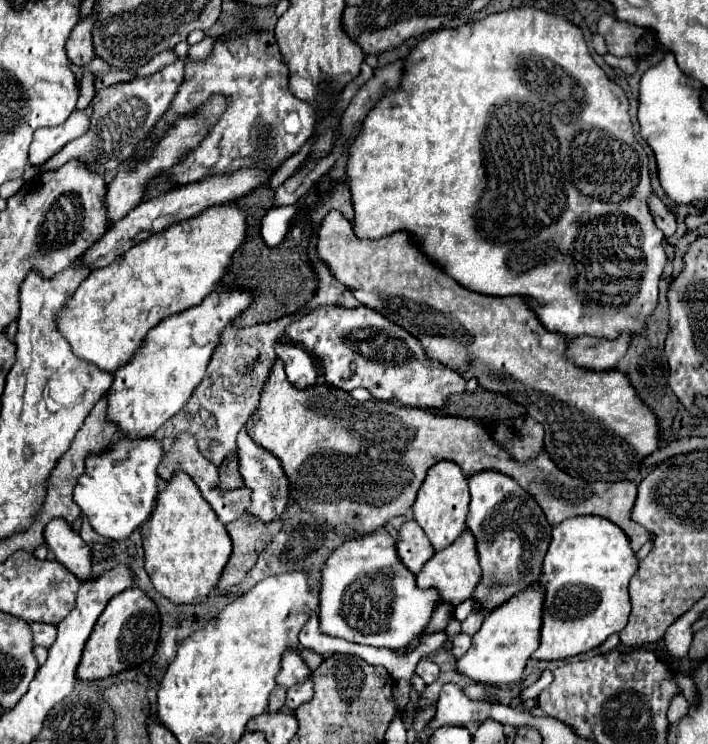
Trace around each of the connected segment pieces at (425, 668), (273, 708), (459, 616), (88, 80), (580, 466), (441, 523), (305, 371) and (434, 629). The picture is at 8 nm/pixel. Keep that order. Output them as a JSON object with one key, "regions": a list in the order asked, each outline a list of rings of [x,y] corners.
{"regions":[[[[420,659],[418,665],[416,665],[416,675],[420,679],[424,679],[426,685],[432,685],[438,679],[438,673],[440,673],[438,665],[432,663],[432,661],[428,661],[428,659]]],[[[276,685],[276,687],[274,687],[274,691],[272,691],[272,695],[270,695],[268,711],[270,711],[270,713],[280,711],[280,709],[284,707],[284,699],[286,699],[286,689],[284,689],[284,687],[280,687],[280,685]]],[[[472,597],[470,599],[467,599],[466,601],[464,601],[464,603],[456,606],[454,617],[460,622],[464,621],[473,610],[474,605],[475,601],[472,599]]],[[[86,72],[81,80],[81,89],[76,104],[76,109],[83,110],[87,108],[95,94],[96,90],[94,88],[94,76],[91,72]]],[[[334,209],[324,217],[318,229],[316,253],[330,269],[332,277],[346,285],[364,307],[382,313],[414,335],[422,343],[428,359],[444,363],[464,379],[476,377],[478,385],[486,391],[506,395],[526,407],[528,415],[544,427],[544,449],[562,471],[586,481],[634,481],[642,473],[642,459],[658,449],[656,417],[636,397],[630,381],[618,371],[586,371],[570,363],[564,355],[570,337],[546,331],[520,297],[488,297],[460,287],[452,277],[430,263],[404,231],[374,241],[360,241],[352,231],[352,223]]],[[[440,461],[428,469],[428,475],[418,491],[416,503],[412,505],[414,521],[424,529],[430,539],[434,551],[446,549],[466,531],[466,515],[468,515],[468,481],[462,475],[460,467],[452,461]]],[[[278,343],[276,353],[284,361],[286,375],[296,389],[306,389],[316,381],[318,363],[302,347],[298,347],[294,343]]],[[[440,605],[440,607],[436,607],[436,611],[432,613],[432,619],[430,619],[430,623],[428,623],[428,627],[424,629],[424,635],[430,635],[430,633],[438,633],[438,631],[444,631],[446,629],[446,625],[448,625],[448,621],[450,621],[450,617],[452,617],[452,607],[450,605]]]]}

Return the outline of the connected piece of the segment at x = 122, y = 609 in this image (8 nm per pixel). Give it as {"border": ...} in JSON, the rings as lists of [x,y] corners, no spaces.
{"border":[[[126,589],[110,599],[102,615],[98,617],[88,643],[84,645],[84,655],[80,659],[80,667],[76,669],[78,681],[100,681],[112,677],[124,669],[132,669],[148,661],[160,637],[160,619],[156,605],[140,591]]]}

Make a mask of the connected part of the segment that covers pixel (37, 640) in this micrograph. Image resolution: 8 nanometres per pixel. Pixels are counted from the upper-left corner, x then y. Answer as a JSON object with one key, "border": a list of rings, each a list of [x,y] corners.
{"border":[[[32,623],[30,625],[32,635],[34,635],[34,645],[50,647],[56,641],[56,627],[48,623]]]}

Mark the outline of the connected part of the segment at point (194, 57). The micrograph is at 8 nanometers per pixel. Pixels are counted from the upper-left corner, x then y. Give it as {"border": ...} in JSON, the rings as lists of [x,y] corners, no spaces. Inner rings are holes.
{"border":[[[206,37],[206,39],[202,39],[200,43],[192,45],[192,47],[190,47],[190,53],[188,53],[188,59],[190,59],[190,61],[200,61],[200,59],[206,59],[206,57],[210,55],[210,51],[212,51],[214,43],[216,43],[216,39]]]}

